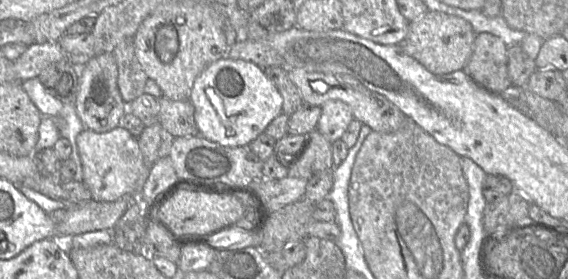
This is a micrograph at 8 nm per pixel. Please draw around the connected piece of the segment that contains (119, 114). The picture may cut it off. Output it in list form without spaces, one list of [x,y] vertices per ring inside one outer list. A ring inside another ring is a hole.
[[[112,52],[95,55],[80,69],[75,109],[85,129],[105,133],[119,127],[127,112],[127,104],[119,92],[117,78],[117,63]]]

